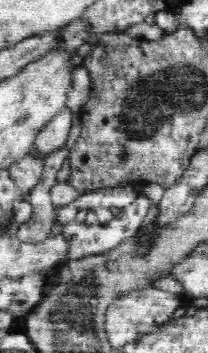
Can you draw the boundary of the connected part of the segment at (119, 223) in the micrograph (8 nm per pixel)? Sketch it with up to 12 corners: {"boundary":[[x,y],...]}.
{"boundary":[[141,192],[104,226],[67,222],[71,259],[108,252],[141,230]]}

